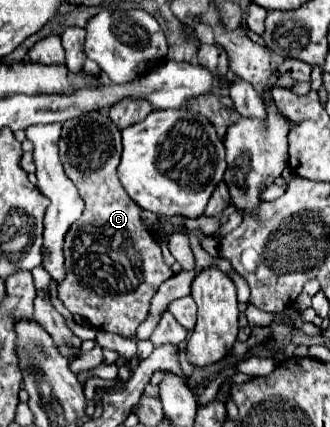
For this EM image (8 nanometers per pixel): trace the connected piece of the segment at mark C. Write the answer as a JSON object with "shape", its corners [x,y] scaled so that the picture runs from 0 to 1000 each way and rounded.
{"shape":[[[306,260],[203,279],[179,330],[179,368],[203,415],[258,471],[245,513],[197,550],[203,649],[173,672],[179,700],[221,738],[245,738],[282,766],[403,789],[452,728],[458,696],[524,635],[494,616],[488,574],[427,513],[433,489],[361,433],[348,400],[367,372],[367,302]]]}

